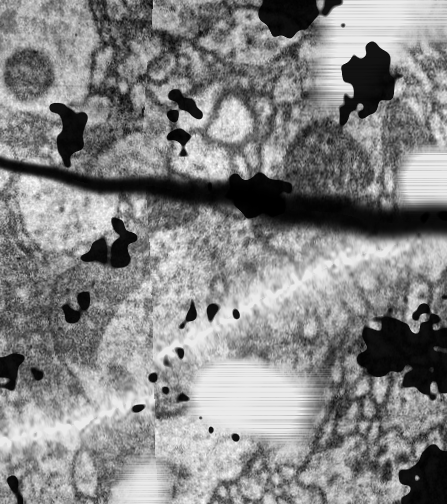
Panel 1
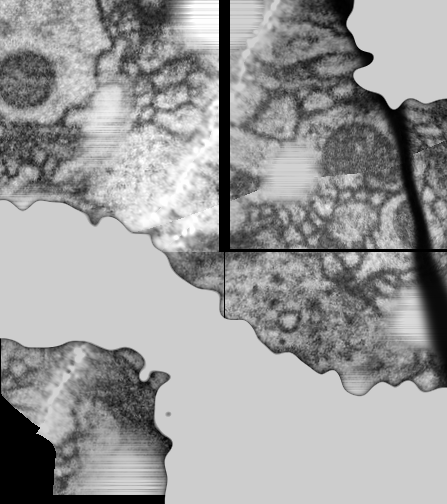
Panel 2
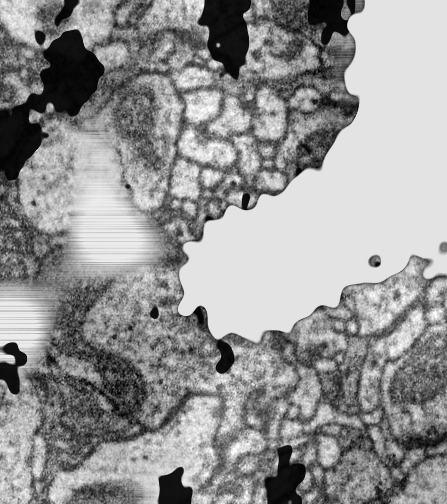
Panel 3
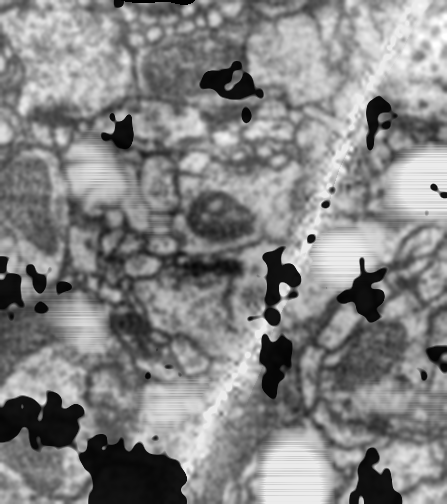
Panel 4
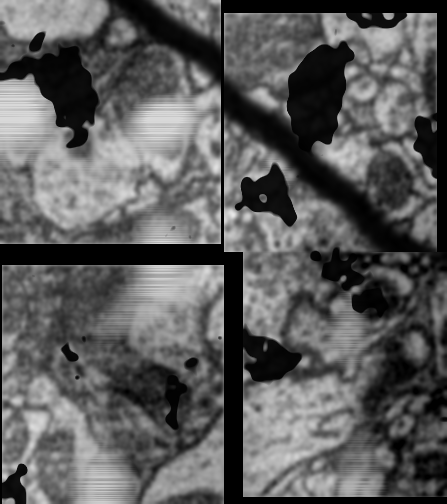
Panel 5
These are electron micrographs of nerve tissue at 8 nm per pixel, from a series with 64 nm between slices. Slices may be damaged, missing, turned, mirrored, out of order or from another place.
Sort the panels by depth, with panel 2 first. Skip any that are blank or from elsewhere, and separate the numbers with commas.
2, 1, 3, 4, 5

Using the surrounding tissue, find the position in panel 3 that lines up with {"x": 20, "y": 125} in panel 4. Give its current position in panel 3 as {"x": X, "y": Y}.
{"x": 137, "y": 46}

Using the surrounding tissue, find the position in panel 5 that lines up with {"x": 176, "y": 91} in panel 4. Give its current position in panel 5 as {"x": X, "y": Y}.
{"x": 245, "y": 66}

